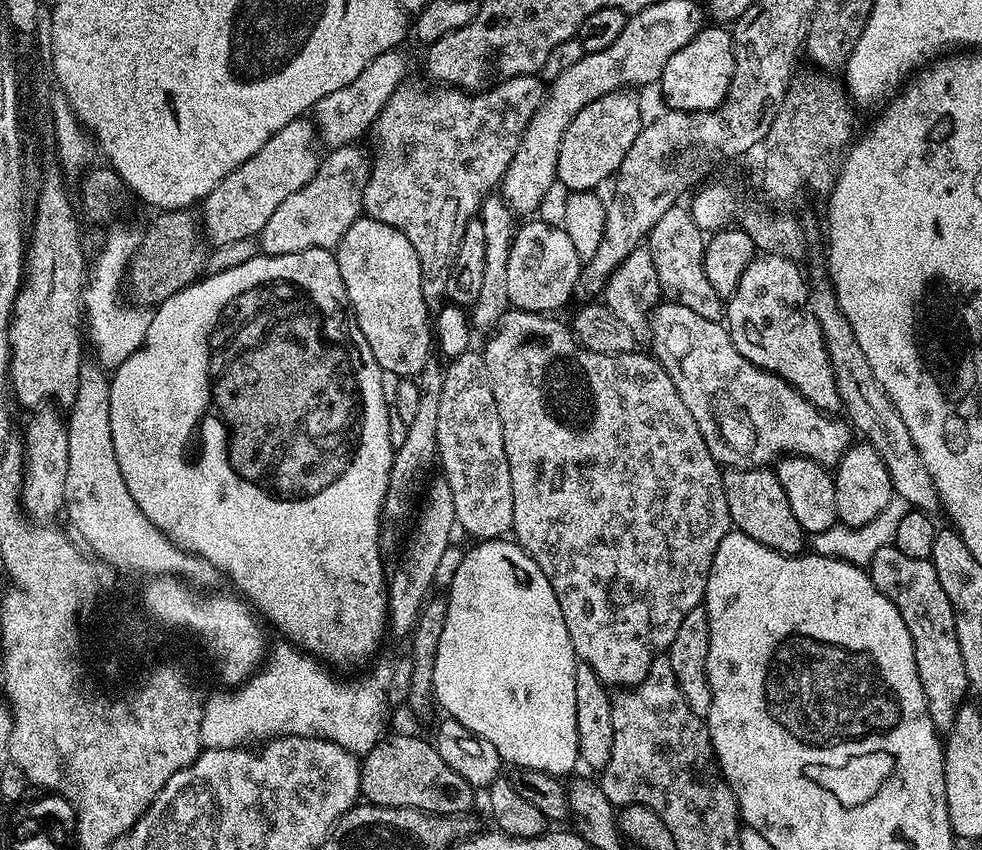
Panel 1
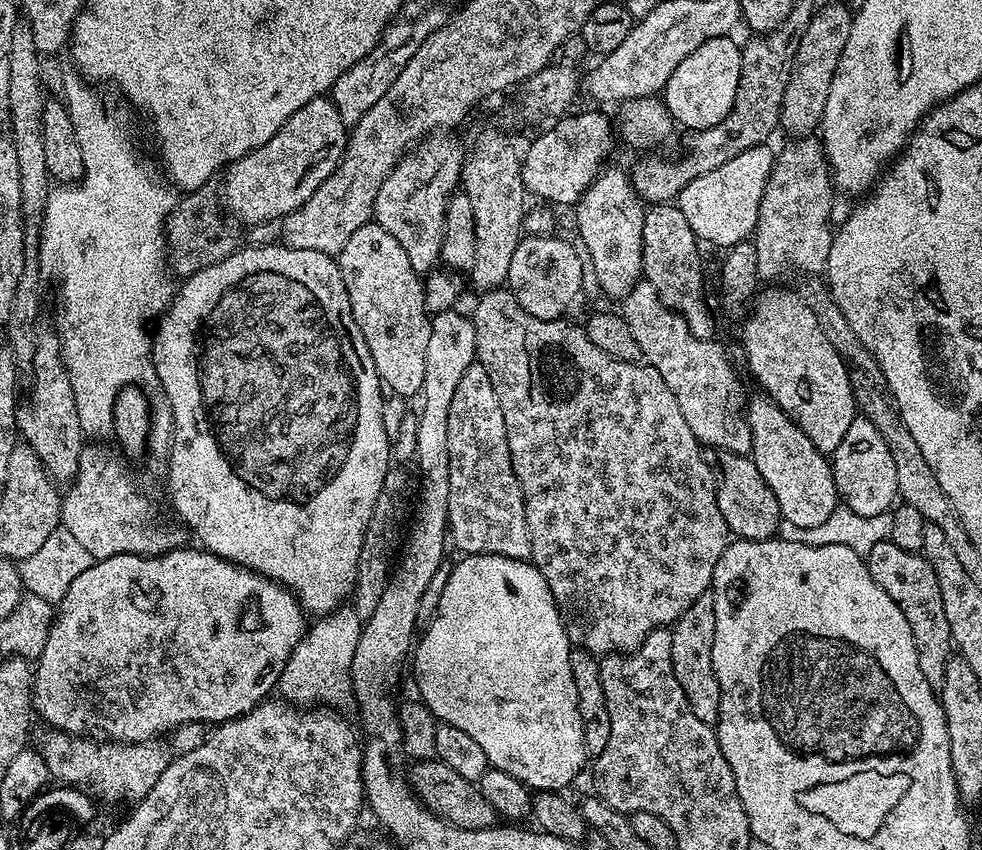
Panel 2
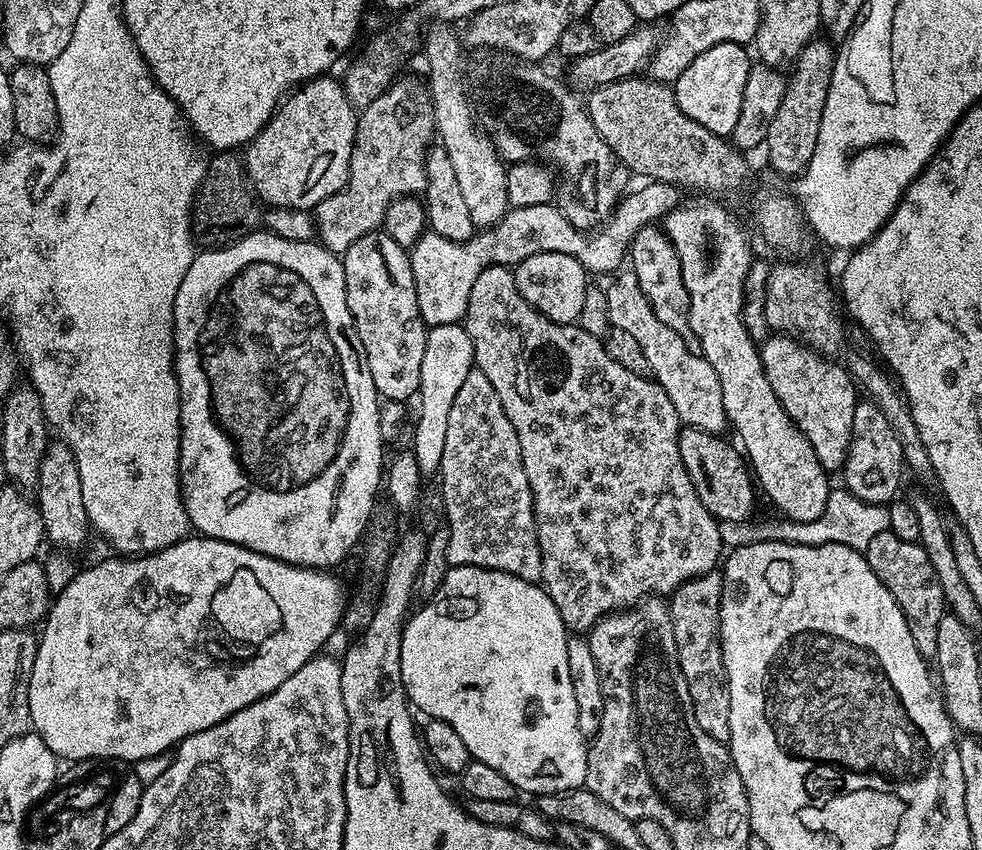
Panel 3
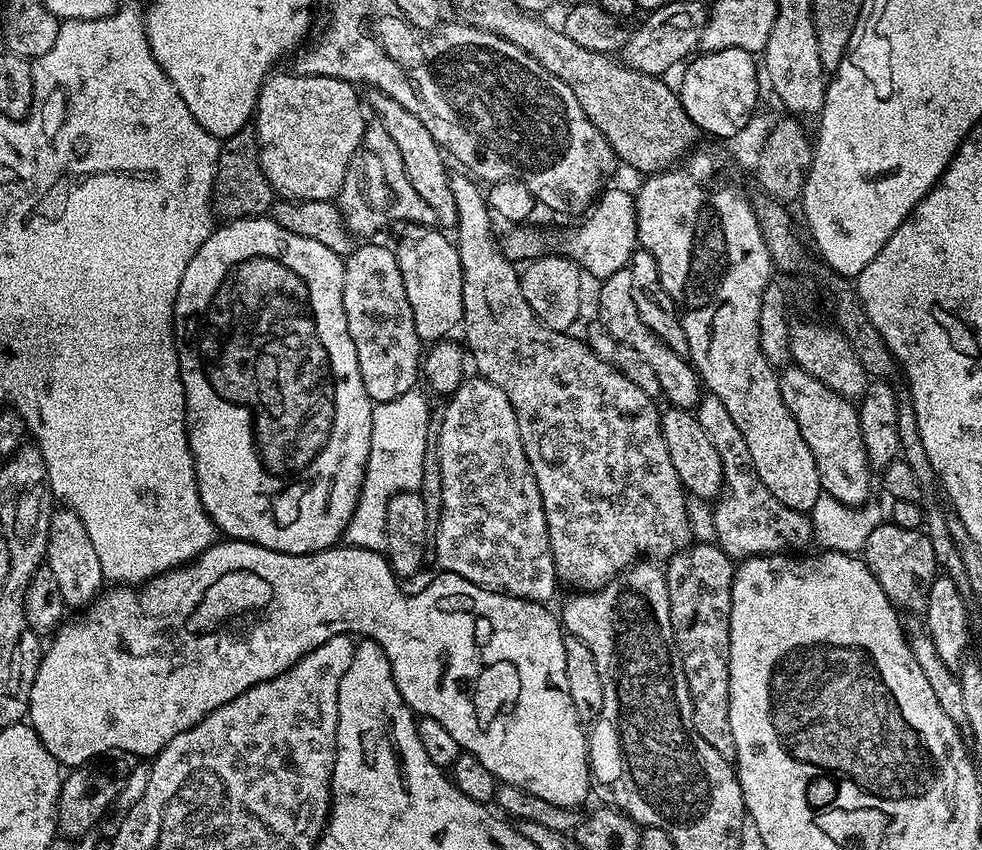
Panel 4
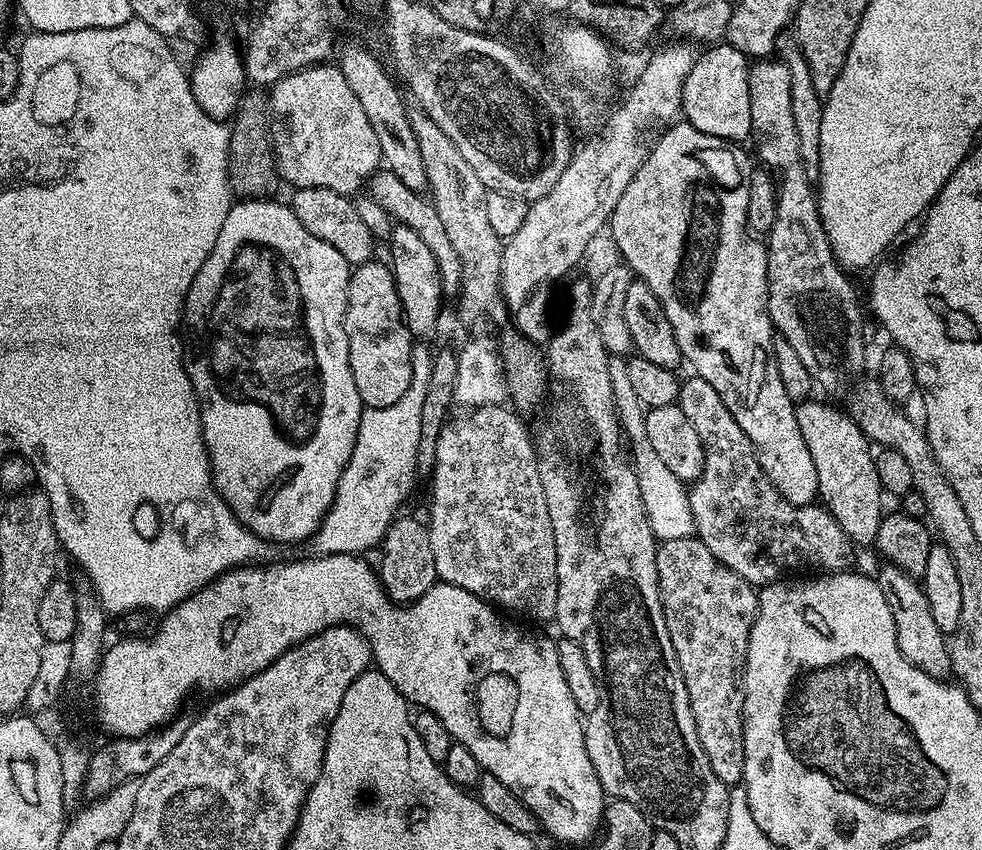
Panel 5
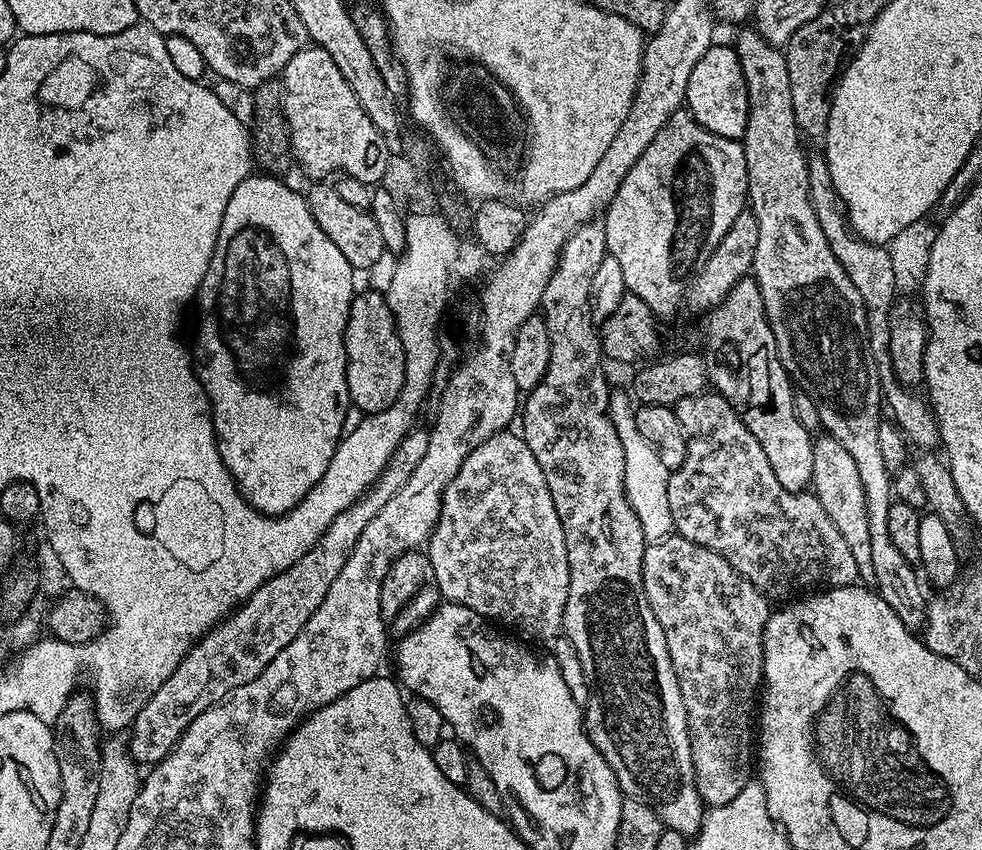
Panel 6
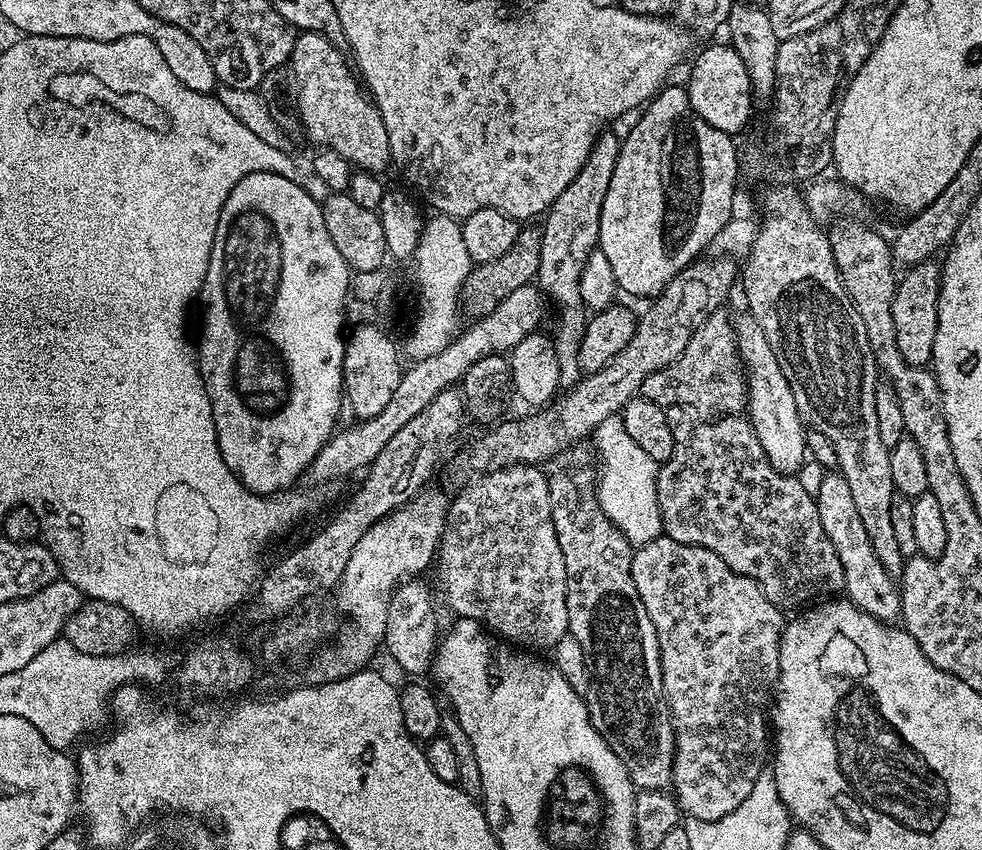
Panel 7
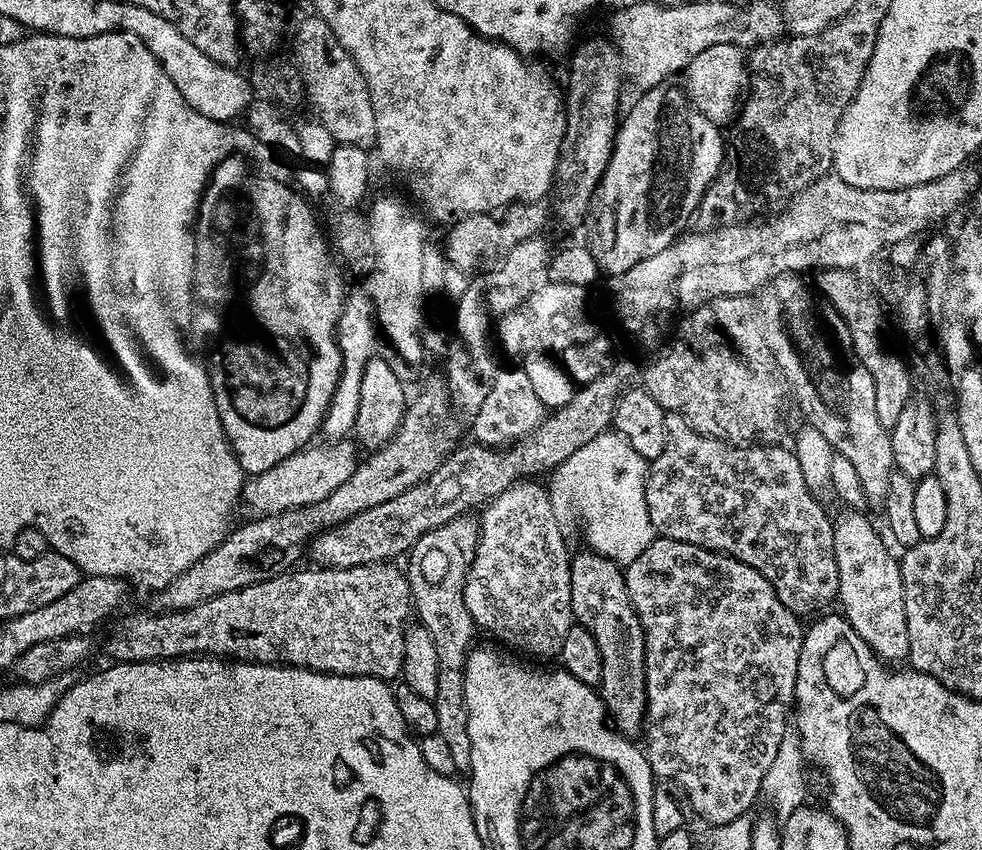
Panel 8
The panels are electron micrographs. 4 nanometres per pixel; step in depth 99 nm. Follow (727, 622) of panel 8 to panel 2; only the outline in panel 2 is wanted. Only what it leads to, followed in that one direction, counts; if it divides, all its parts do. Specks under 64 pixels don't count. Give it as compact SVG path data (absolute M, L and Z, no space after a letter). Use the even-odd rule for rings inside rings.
M711 591L703 592L698 602L692 603L690 610L671 625L670 631L674 678L678 678L678 686L682 686L682 694L686 694L690 710L694 710L694 718L715 725L720 719L722 690L718 686L718 674L714 674L714 598Z

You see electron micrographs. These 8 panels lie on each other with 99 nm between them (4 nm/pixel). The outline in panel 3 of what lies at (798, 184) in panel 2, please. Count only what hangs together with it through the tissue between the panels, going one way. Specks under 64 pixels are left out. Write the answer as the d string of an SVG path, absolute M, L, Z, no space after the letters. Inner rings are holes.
M783 261L769 269L766 288L766 320L769 329L794 336L821 355L834 356L844 342L840 320L834 310L832 290L823 270L814 264Z

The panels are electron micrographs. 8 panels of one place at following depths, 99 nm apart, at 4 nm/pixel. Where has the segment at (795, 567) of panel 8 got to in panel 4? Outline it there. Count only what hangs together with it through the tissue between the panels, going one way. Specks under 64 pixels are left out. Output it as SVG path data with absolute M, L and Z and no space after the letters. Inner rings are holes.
M711 394L701 395L700 402L694 409L694 415L702 430L710 434L710 442L714 442L714 450L718 450L720 469L724 475L722 495L715 501L713 507L715 543L718 547L731 556L733 561L739 562L747 560L750 556L796 554L799 553L799 548L811 545L813 543L811 519L805 513L778 502L778 498L774 498L774 494L766 490L762 478L758 478L758 470L754 470L754 458L750 458L750 449L746 447L746 438L742 438L742 430L738 430L734 418L730 418L726 406L722 406L718 397Z

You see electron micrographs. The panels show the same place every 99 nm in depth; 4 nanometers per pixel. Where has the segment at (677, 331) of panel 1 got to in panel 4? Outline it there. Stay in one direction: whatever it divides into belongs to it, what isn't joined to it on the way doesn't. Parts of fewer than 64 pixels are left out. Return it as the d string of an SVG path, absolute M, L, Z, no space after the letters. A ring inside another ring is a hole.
M624 267L615 271L611 276L599 281L598 287L600 287L600 297L596 300L596 312L600 315L597 316L598 323L616 339L617 344L628 344L634 350L638 350L638 354L642 354L646 362L650 362L654 374L658 374L663 399L668 399L667 403L671 407L695 409L702 395L702 381L697 376L696 369L685 357L670 350L670 346L666 346L666 342L662 342L662 338L658 338L654 330L646 326L646 322L642 322L638 315L638 306L634 306L630 270Z

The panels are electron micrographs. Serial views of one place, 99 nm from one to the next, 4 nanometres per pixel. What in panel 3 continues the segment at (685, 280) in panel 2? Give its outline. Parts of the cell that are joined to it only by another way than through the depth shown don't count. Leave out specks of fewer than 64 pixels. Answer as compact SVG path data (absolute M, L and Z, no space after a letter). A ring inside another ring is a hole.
M655 223L644 225L636 234L630 245L630 270L638 278L638 286L642 286L642 294L646 294L646 302L658 314L661 322L666 322L674 334L686 342L686 350L700 351L700 339L690 327L688 317L688 295L686 286L682 282L682 266L678 262L676 247L670 242L670 238L664 232L663 227Z

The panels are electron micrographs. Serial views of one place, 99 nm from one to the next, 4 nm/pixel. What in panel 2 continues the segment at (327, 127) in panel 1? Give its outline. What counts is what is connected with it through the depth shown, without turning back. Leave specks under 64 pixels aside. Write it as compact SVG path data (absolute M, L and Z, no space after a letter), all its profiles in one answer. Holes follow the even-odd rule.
M431 8L413 20L397 19L388 25L384 37L381 38L376 48L370 50L370 54L366 54L366 58L354 62L354 66L350 66L350 70L346 70L346 74L342 74L342 78L338 78L338 82L334 82L330 99L334 102L338 114L342 114L342 122L346 126L357 124L362 118L362 114L366 114L366 110L370 110L370 106L374 106L374 102L378 102L378 98L382 98L382 94L386 94L386 90L390 90L390 86L394 86L398 74L402 74L402 70L406 70L406 62L410 62L410 58L414 58L414 54L422 46L422 42L426 42L426 38L430 38L430 34L434 30L438 30L444 25L445 19L446 12L443 8Z

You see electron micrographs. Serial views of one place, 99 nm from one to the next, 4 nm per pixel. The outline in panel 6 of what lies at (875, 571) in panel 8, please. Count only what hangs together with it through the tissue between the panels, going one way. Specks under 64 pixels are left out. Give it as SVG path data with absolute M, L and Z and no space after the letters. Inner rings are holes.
M820 434L812 445L814 450L814 474L811 491L822 502L822 510L830 514L830 522L838 526L838 534L846 538L846 546L850 546L850 554L854 554L854 562L858 564L859 579L864 582L874 581L874 566L870 562L870 522L866 522L866 490L862 490L862 478L858 475L858 466L854 458L842 442L833 436Z

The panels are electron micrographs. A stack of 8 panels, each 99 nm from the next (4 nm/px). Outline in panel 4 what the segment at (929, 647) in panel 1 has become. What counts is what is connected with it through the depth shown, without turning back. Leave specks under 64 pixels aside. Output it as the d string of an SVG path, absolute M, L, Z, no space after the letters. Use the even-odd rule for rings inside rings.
M883 522L871 531L862 551L862 559L870 574L874 574L878 586L882 586L888 601L895 604L901 613L922 614L926 610L930 586L934 586L934 578L938 575L938 565L934 548L921 529L904 530L897 524Z

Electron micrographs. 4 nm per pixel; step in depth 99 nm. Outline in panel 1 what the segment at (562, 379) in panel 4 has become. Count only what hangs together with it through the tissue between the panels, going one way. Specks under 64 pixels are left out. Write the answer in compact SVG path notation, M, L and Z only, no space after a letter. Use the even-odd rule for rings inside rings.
M512 308L485 339L489 340L482 347L486 370L490 374L490 386L494 386L498 418L502 418L504 423L504 449L510 466L510 490L514 494L512 532L515 543L530 554L530 558L538 562L538 570L546 574L546 582L550 582L554 598L558 598L558 606L562 606L566 634L570 634L577 661L590 666L590 670L598 674L605 686L616 690L634 688L642 682L642 678L646 678L656 657L672 645L674 634L678 634L678 626L682 626L682 618L686 618L690 610L703 605L706 582L718 542L722 542L732 528L730 509L726 506L724 472L710 454L702 438L702 430L698 430L698 422L694 422L694 414L690 414L690 410L686 410L686 402L678 398L678 390L674 390L670 374L655 358L648 354L643 356L640 350L616 352L612 356L591 352L576 343L572 329L565 321L563 324L556 319L560 318Z

